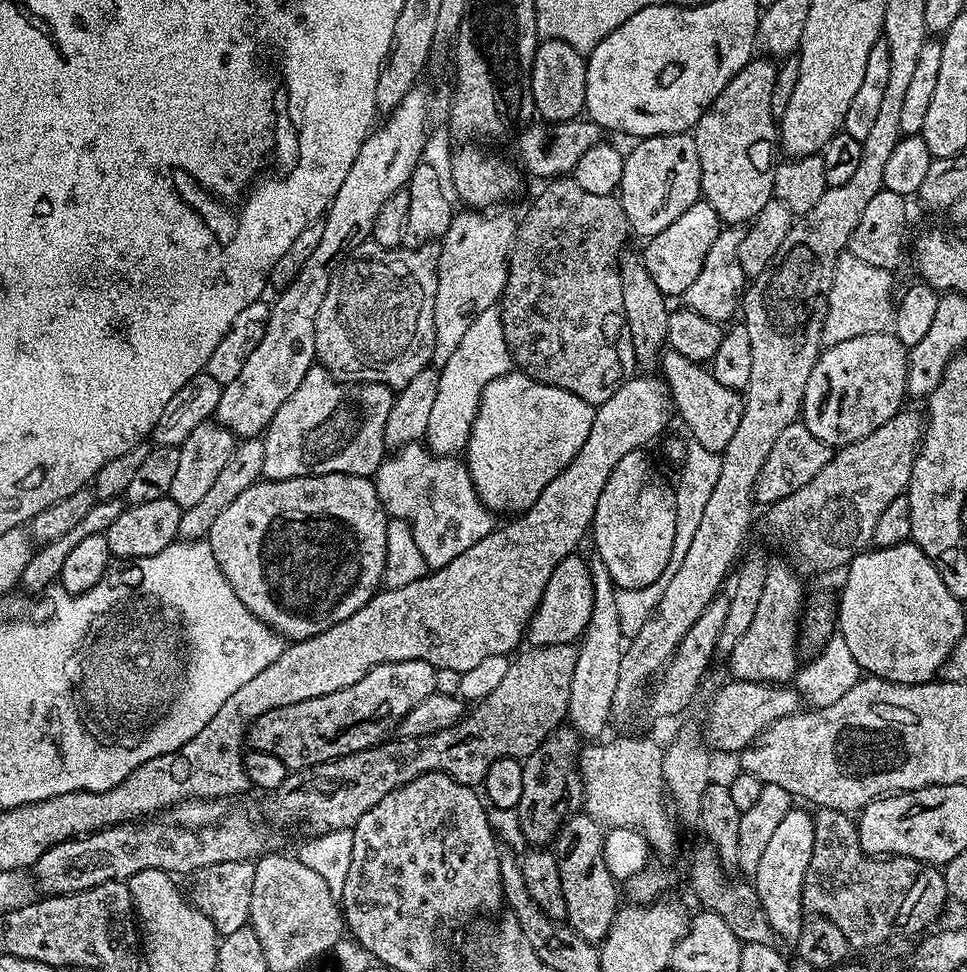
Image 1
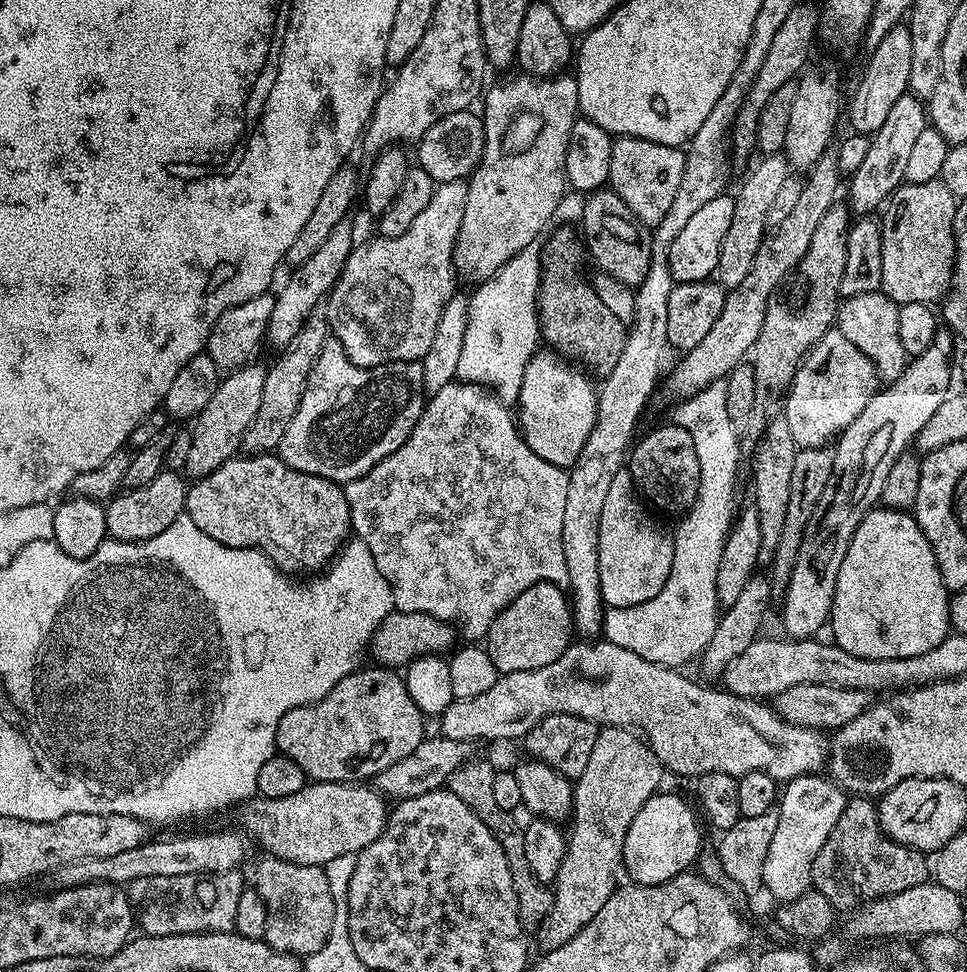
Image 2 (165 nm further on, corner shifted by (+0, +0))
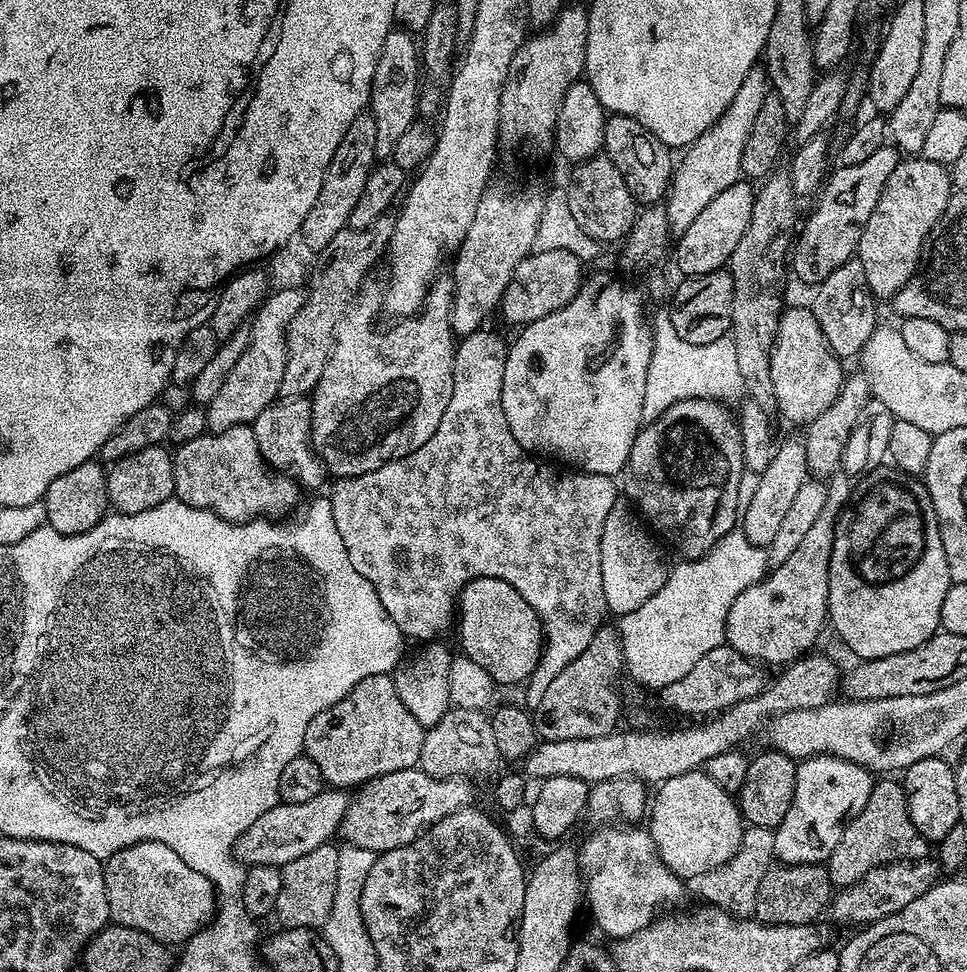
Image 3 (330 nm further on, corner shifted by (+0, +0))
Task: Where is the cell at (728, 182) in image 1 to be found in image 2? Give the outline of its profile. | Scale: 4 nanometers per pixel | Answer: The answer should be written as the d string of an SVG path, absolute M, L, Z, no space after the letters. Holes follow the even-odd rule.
M797 2L794 10L790 10L790 14L782 21L782 27L774 33L774 42L770 46L770 51L766 53L765 61L762 62L762 70L758 70L758 74L750 86L747 100L740 107L740 113L736 116L734 131L730 136L731 143L736 143L738 155L744 156L748 151L753 151L754 133L762 106L768 101L770 94L774 94L774 90L778 90L778 86L782 86L787 80L793 79L797 74L804 71L810 60L808 55L812 52L812 43L816 40L816 32L818 36L821 28L821 9L817 5L815 8L812 4Z

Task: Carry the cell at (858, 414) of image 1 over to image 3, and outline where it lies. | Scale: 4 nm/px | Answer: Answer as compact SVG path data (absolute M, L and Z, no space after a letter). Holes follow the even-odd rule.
M785 307L780 313L776 344L770 358L770 378L774 378L778 412L790 423L800 426L818 418L818 414L822 414L822 410L834 402L844 385L846 371L840 364L843 364L841 357L830 350L822 334L822 326L818 326L818 318L814 318L811 307Z

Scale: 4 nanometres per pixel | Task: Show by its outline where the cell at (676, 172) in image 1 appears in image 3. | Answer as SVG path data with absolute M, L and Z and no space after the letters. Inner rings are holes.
M609 115L604 121L603 155L618 166L618 174L626 181L626 190L635 198L637 205L647 206L663 201L672 183L674 156L668 145L663 144L642 122L629 116Z

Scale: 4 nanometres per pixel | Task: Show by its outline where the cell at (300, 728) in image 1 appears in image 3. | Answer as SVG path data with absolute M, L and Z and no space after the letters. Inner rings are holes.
M374 674L370 678L362 678L362 682L358 682L358 686L354 686L354 690L350 690L350 694L346 694L346 698L334 702L334 706L322 709L309 722L306 726L306 734L304 735L303 755L309 756L318 766L318 770L322 770L322 778L324 779L325 785L348 786L344 784L356 784L355 786L360 786L367 781L378 778L382 774L394 774L394 770L406 770L407 768L417 767L420 763L425 731L426 729L418 722L418 718L414 718L414 714L410 714L410 710L406 710L406 705L402 702L402 698L398 698L398 690L394 690L394 682L392 681L391 675L383 676L382 674Z

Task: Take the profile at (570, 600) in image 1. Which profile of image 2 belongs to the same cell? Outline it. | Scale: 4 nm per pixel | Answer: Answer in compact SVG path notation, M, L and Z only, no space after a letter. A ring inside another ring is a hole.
M537 582L534 586L522 590L522 594L508 601L499 611L493 620L491 617L486 628L486 647L497 673L538 670L542 666L550 666L550 662L554 662L554 658L562 655L568 645L573 643L574 613L565 589L559 584Z

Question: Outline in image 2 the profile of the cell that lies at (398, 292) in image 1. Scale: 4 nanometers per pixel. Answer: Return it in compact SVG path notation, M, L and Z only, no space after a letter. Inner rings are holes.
M452 180L448 184L437 184L426 210L418 214L417 220L402 238L380 236L369 244L357 243L340 277L327 297L326 319L331 335L342 342L352 362L363 368L383 368L385 364L423 361L430 342L438 330L438 318L446 302L457 291L456 263L453 262L456 239L462 230L462 214L466 214L468 186L464 180Z

